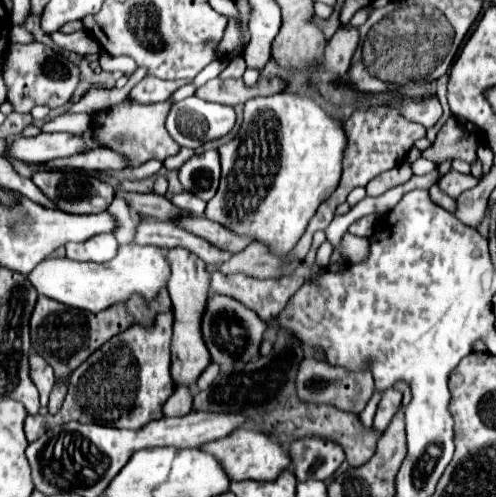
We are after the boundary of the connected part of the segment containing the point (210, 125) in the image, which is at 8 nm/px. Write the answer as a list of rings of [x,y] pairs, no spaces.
[[[192,95],[172,105],[166,129],[180,147],[196,149],[206,141],[224,137],[234,127],[234,121],[236,113],[232,107],[208,103]]]

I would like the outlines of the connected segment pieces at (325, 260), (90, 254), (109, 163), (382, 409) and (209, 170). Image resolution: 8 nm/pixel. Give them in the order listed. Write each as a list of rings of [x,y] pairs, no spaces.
[[[324,241],[322,247],[320,247],[318,253],[316,253],[316,263],[318,263],[318,267],[328,267],[330,255],[332,255],[332,245],[330,245],[328,241]]]
[[[96,235],[86,243],[68,243],[66,257],[74,261],[92,261],[92,263],[106,263],[116,257],[118,241],[114,235]]]
[[[100,149],[100,151],[90,151],[82,155],[74,155],[72,159],[62,159],[62,161],[50,161],[50,167],[74,167],[74,169],[84,169],[84,171],[122,171],[128,169],[128,161],[118,155],[112,149]]]
[[[390,387],[390,389],[382,391],[382,398],[380,399],[374,416],[374,429],[376,429],[378,433],[384,433],[384,431],[386,431],[386,427],[390,425],[394,413],[396,413],[398,407],[400,407],[400,401],[402,401],[402,393],[400,393],[398,389]]]
[[[216,149],[192,155],[180,167],[180,183],[186,191],[192,191],[200,199],[214,197],[220,179],[220,155]]]

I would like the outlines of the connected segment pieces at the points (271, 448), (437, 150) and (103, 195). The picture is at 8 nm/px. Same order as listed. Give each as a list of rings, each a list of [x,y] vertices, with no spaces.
[[[242,427],[242,431],[234,431],[234,435],[228,435],[226,439],[218,439],[214,443],[208,443],[202,449],[210,451],[212,455],[218,455],[218,459],[222,459],[222,465],[226,467],[226,473],[234,481],[244,481],[244,479],[274,481],[280,473],[292,469],[290,453],[278,441],[270,439],[262,431],[254,431],[254,429],[246,429],[246,427]]]
[[[450,117],[446,125],[440,129],[436,141],[422,151],[424,159],[430,159],[435,164],[441,164],[446,159],[462,159],[472,163],[476,159],[476,147],[480,141],[478,133],[466,129],[468,123],[458,117]]]
[[[38,171],[34,185],[64,213],[100,213],[114,199],[114,187],[84,171]]]

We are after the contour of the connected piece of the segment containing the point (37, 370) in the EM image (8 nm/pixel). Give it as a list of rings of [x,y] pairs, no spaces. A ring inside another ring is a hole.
[[[30,353],[28,363],[30,363],[30,379],[34,381],[34,385],[40,391],[42,407],[46,407],[48,405],[48,395],[54,387],[54,369],[38,353]]]

